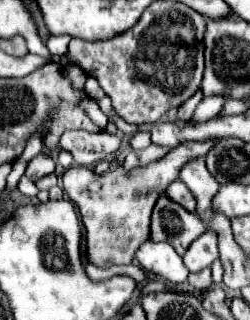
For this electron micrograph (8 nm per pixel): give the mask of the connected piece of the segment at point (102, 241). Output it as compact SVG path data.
M215 139L179 143L157 163L133 169L129 173L125 173L123 169L115 169L103 175L95 175L87 167L67 169L67 173L63 175L63 189L67 191L69 199L77 203L83 225L87 229L89 263L97 267L131 263L135 257L135 251L141 247L141 243L149 239L151 209L159 199L161 191L165 191L165 187L179 177L179 171L183 169L183 165L195 159L203 159L213 149L213 143Z

